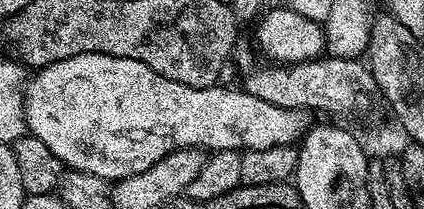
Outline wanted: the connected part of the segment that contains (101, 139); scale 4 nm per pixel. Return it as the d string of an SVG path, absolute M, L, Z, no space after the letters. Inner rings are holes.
M99 52L85 53L81 56L69 57L67 60L59 60L47 66L40 66L39 71L30 76L25 88L23 104L25 105L25 117L27 118L27 130L32 135L36 135L41 141L45 141L45 146L62 161L64 168L73 171L84 171L93 173L97 177L108 181L118 181L128 179L137 173L143 173L149 169L149 165L157 165L161 157L165 157L170 151L180 151L186 147L202 149L207 153L216 151L237 151L245 152L253 149L269 149L273 145L295 145L302 140L309 130L308 112L295 111L277 105L269 105L269 101L261 101L261 97L250 95L246 89L234 91L231 87L221 87L214 85L207 88L190 88L183 85L180 81L171 81L166 77L155 73L149 65L142 64L141 61L130 60L129 57L102 55Z

